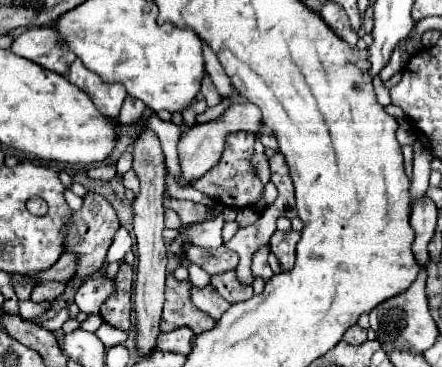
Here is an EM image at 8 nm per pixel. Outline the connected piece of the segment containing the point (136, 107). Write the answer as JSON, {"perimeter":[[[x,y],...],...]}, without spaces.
{"perimeter":[[[127,96],[125,98],[125,104],[121,108],[121,114],[119,114],[119,122],[121,124],[135,124],[135,120],[141,120],[143,112],[145,112],[145,104],[135,100],[133,96]]]}

